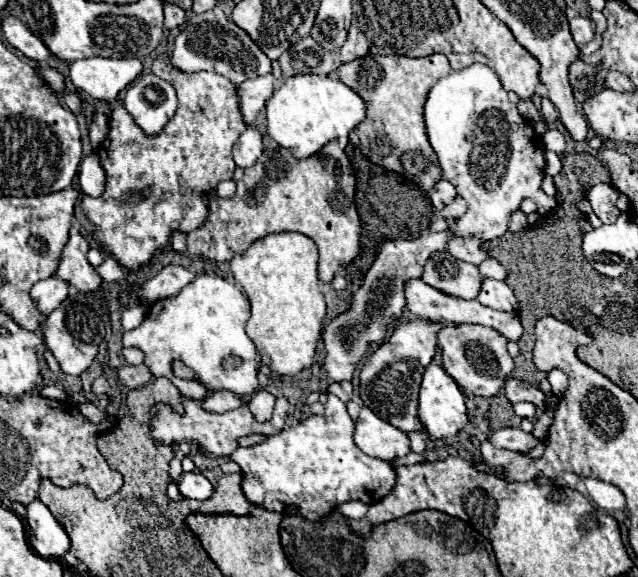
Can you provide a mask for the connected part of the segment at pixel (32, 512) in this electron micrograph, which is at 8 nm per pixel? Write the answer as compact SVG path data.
M40 500L28 504L26 510L30 546L42 558L62 558L70 550L70 538L64 528L54 520L50 510Z

